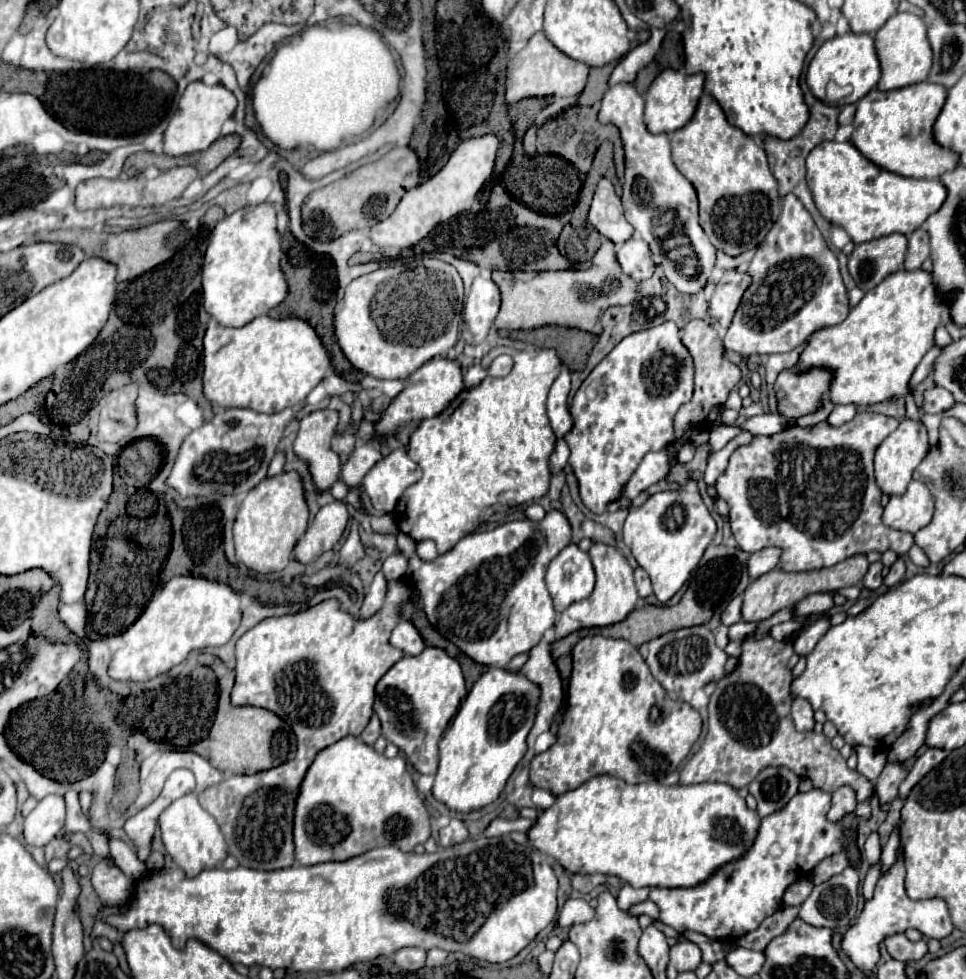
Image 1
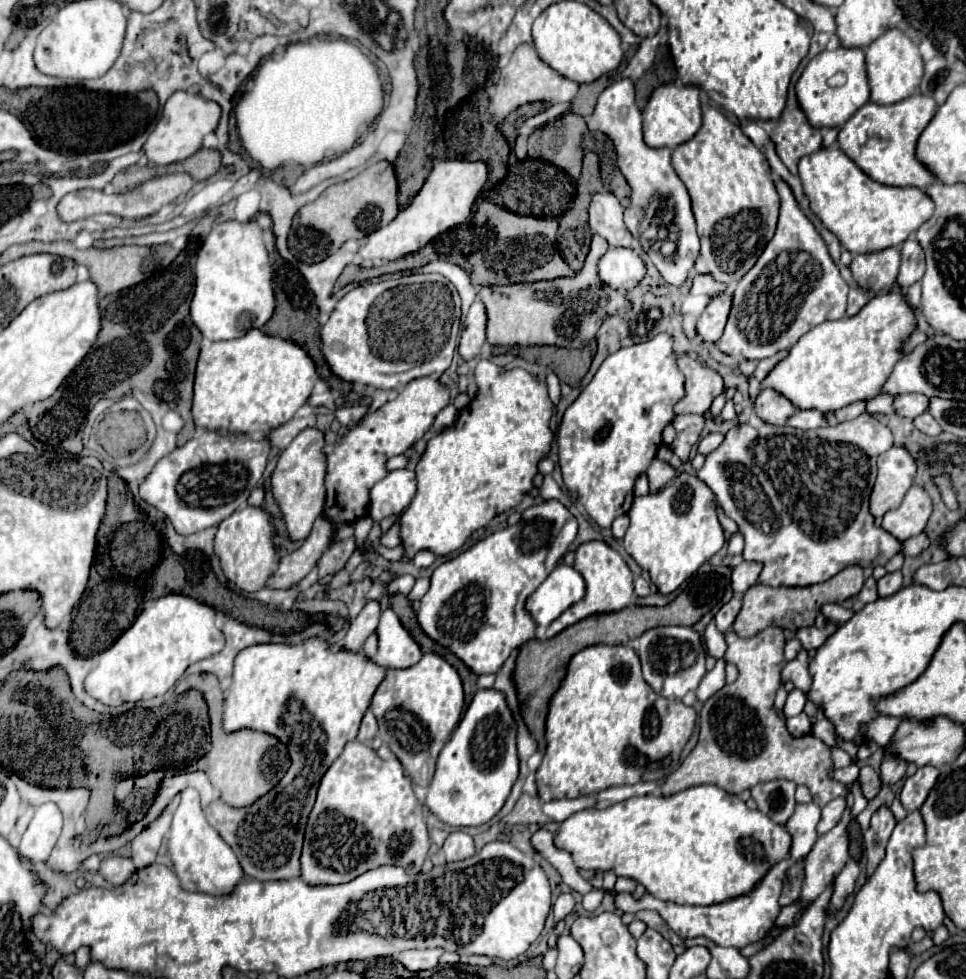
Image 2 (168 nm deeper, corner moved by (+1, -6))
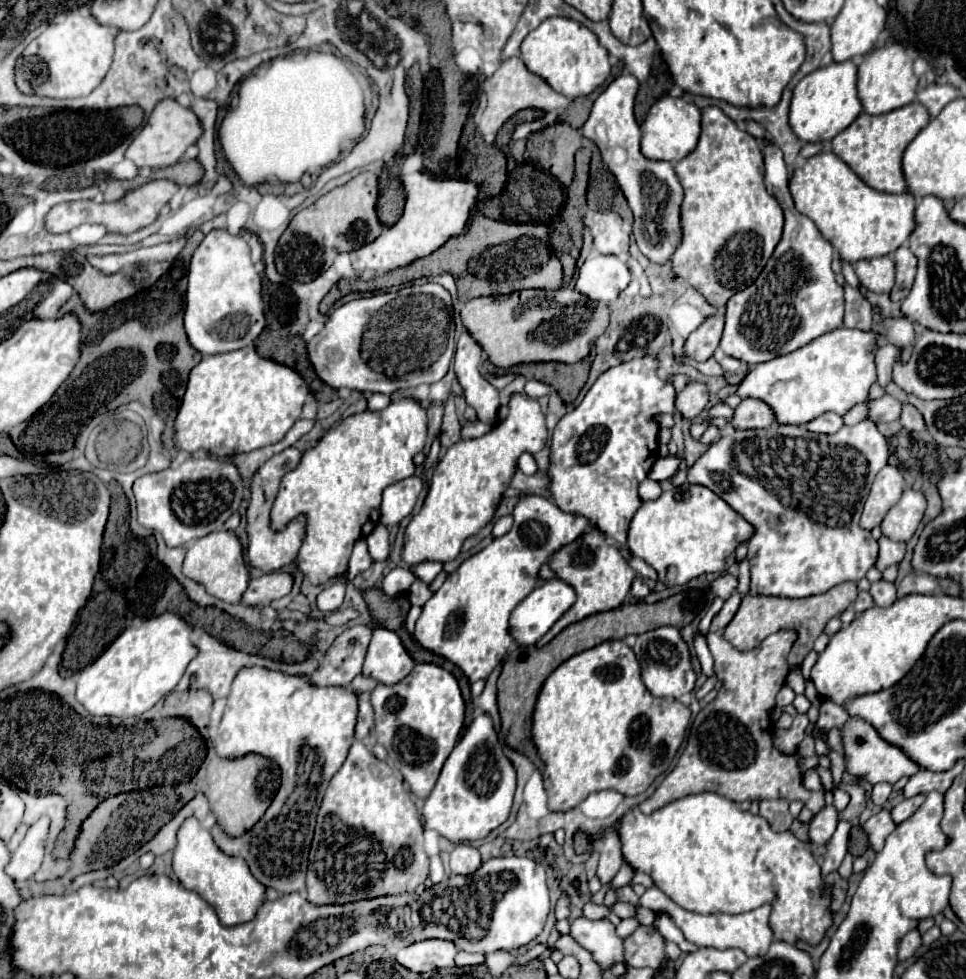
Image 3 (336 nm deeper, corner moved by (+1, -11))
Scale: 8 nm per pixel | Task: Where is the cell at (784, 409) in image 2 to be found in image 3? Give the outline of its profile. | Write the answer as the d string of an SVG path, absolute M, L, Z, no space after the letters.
M741 399L729 423L735 429L765 429L775 423L775 415L771 413L771 407L763 405L759 399Z

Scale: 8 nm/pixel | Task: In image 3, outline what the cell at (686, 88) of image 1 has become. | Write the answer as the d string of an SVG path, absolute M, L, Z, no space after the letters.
M661 97L647 113L647 119L643 123L643 139L641 139L641 153L647 159L655 161L669 161L677 163L683 157L687 157L699 139L699 121L701 121L701 111L695 103L685 101L685 99L675 99L675 97Z

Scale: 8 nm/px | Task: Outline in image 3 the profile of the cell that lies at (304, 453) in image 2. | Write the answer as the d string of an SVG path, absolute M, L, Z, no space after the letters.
M289 447L289 449L273 455L253 475L249 507L247 507L247 513L245 513L245 519L247 519L247 525L245 525L245 531L247 531L245 559L247 559L249 567L261 569L261 571L279 571L281 567L293 563L293 559L297 557L297 551L301 547L303 533L305 533L305 519L303 519L303 515L297 517L295 521L291 521L285 529L271 531L271 527L269 527L269 511L271 511L273 501L275 501L275 493L279 489L279 481L281 481L283 473L289 473L291 469L295 469L295 465L299 463L299 457L301 457L301 453L295 447Z

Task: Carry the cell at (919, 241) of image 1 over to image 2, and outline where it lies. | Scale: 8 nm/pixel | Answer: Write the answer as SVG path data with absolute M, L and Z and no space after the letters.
M907 238L901 248L901 268L897 282L901 288L909 288L913 282L921 280L925 272L925 254L915 238Z

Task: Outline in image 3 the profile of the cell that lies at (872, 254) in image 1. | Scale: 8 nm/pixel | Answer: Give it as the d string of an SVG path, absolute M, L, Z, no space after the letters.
M887 255L885 257L857 261L857 263L853 263L853 269L855 269L861 285L867 291L889 293L893 289L893 283L895 283L895 263Z

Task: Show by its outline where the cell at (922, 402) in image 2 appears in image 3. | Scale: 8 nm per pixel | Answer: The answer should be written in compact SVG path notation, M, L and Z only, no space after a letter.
M891 395L875 399L867 405L869 405L867 419L873 421L873 423L887 423L887 421L897 421L899 419L899 401L893 399Z

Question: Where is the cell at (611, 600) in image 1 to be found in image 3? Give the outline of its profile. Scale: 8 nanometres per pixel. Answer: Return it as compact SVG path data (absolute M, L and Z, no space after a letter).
M591 529L583 535L579 535L573 543L563 545L559 551L555 551L547 565L551 567L551 571L555 573L557 579L569 583L575 593L577 593L577 601L565 611L565 615L537 641L537 647L547 645L557 633L561 633L567 625L577 623L589 615L595 613L603 613L603 611L611 611L615 607L619 607L625 599L625 595L631 589L631 583L635 579L635 571L631 569L631 565L627 563L627 559L621 555L621 551L609 543L605 543L605 539L599 535L597 529Z

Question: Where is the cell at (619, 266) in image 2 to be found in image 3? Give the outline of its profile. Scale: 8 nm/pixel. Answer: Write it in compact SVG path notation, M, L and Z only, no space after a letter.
M591 255L579 267L575 289L591 301L609 303L629 285L631 273L619 257Z

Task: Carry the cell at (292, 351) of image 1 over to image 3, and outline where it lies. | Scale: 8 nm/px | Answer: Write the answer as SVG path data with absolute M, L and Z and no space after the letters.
M253 345L231 353L203 355L203 359L189 373L187 391L175 419L175 449L187 453L205 449L211 457L233 457L237 453L249 453L275 445L299 419L307 395L309 387L295 369L259 357Z

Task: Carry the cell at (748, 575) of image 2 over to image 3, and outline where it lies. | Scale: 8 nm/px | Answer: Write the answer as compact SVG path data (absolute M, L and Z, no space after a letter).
M719 575L713 583L711 583L711 591L713 591L713 595L719 595L719 597L723 597L723 599L727 599L733 591L735 591L735 587L737 587L737 577L733 577L733 575Z

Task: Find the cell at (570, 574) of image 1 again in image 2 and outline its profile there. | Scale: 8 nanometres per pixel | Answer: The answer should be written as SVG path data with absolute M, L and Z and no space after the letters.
M559 564L545 582L529 596L527 610L539 626L549 626L569 606L577 604L585 596L583 576L567 564Z

